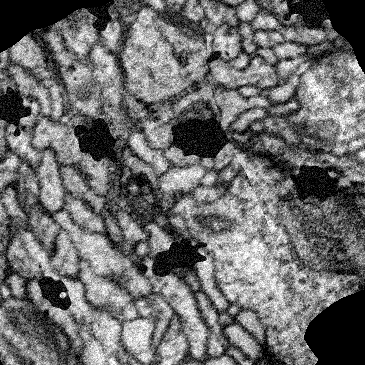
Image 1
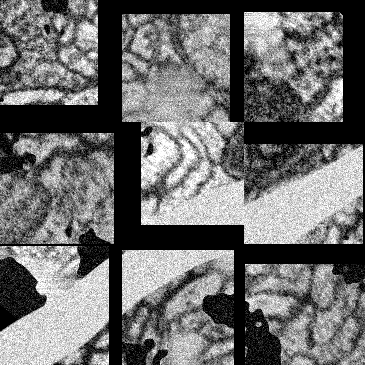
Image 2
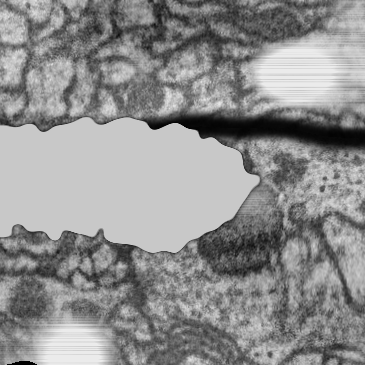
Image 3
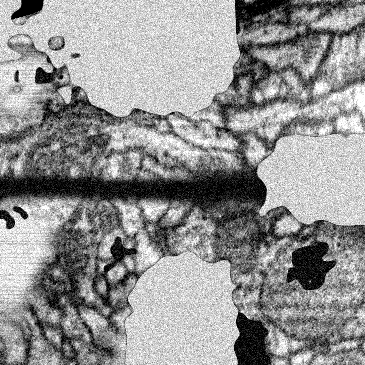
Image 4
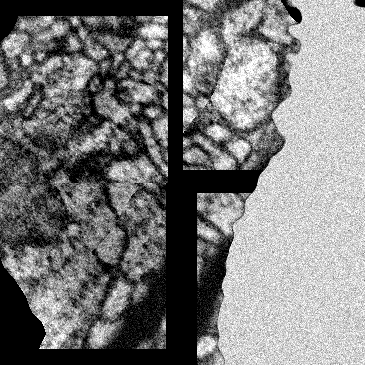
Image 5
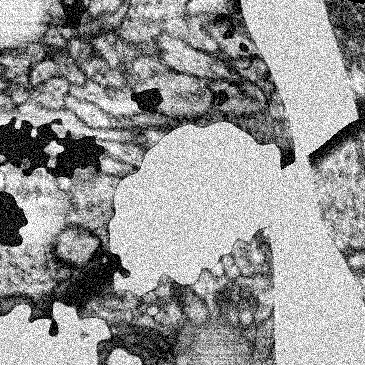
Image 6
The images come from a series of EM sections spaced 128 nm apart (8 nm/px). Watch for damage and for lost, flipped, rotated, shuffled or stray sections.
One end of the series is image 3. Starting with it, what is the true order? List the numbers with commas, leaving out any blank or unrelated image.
3, 6, 4, 5, 2, 1

